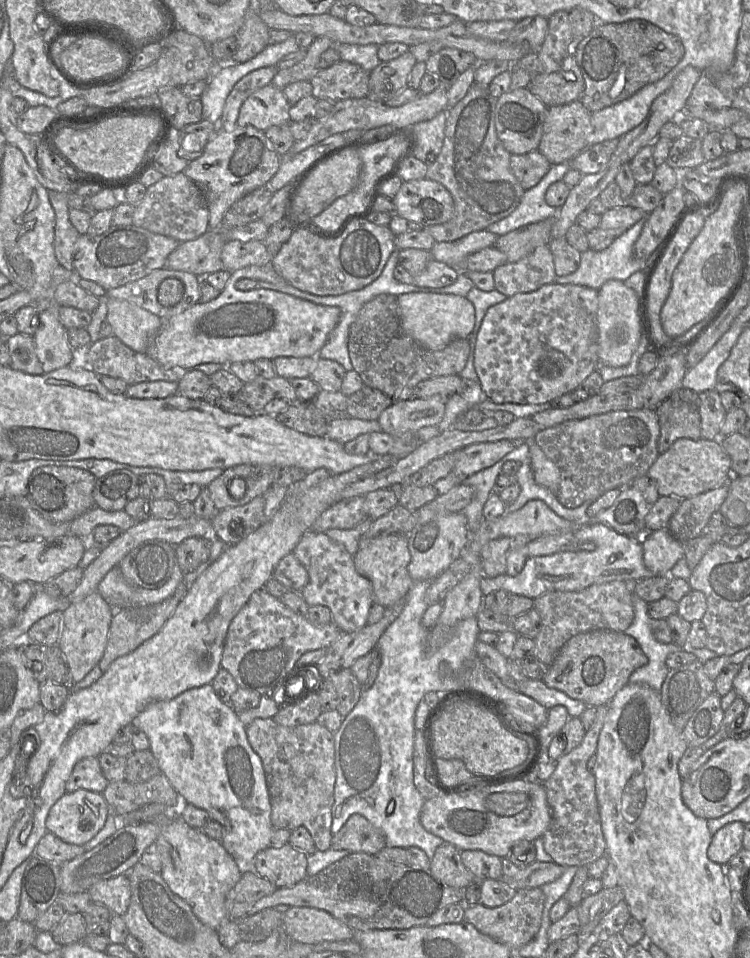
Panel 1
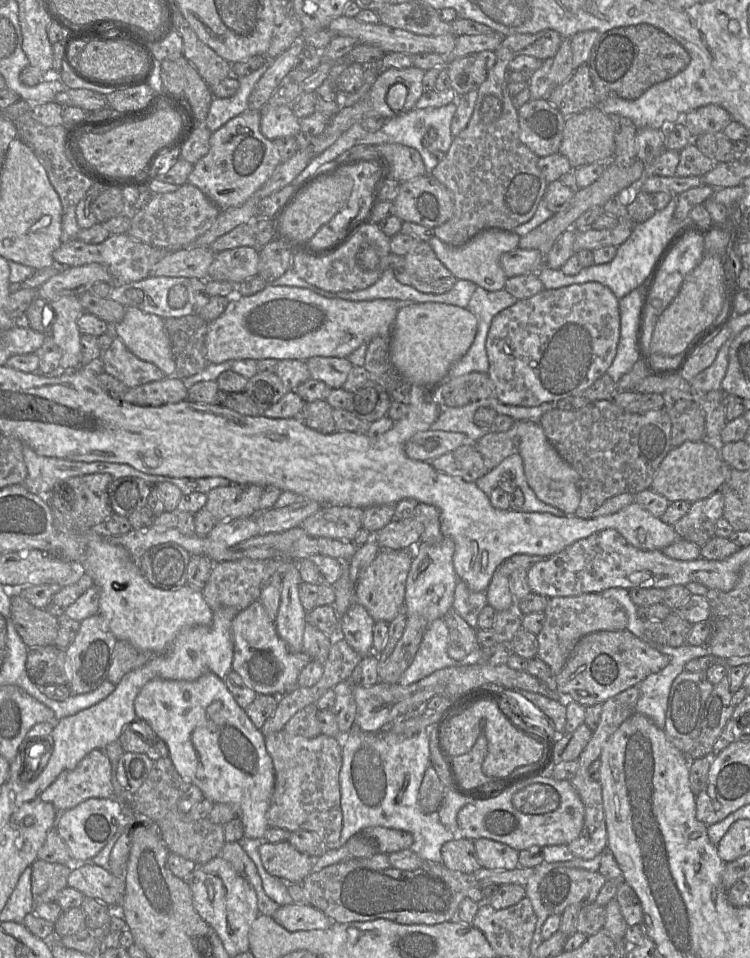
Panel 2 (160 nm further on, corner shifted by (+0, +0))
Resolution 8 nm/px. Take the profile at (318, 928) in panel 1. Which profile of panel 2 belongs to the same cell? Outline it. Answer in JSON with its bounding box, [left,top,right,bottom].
[273,902,336,932]

